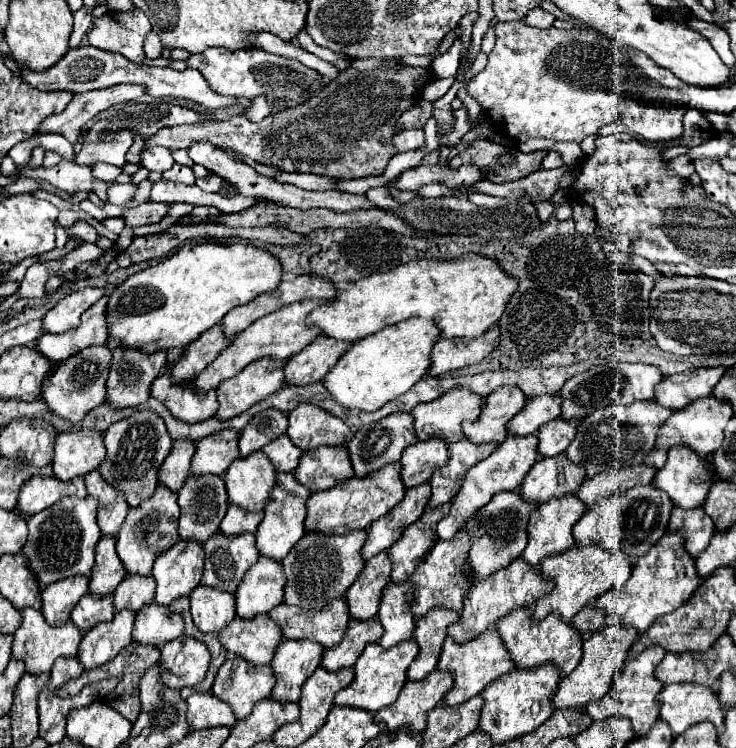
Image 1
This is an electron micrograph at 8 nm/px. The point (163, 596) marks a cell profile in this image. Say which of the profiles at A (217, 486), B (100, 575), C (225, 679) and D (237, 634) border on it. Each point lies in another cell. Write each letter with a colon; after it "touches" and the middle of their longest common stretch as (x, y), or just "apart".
A: touches (191, 540)
B: apart
C: apart
D: apart

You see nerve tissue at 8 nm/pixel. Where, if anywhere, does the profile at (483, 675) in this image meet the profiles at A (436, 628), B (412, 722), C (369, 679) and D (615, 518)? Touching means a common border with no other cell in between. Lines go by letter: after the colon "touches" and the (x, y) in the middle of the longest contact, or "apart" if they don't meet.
A: touches (440, 651)
B: touches (452, 681)
C: apart
D: apart

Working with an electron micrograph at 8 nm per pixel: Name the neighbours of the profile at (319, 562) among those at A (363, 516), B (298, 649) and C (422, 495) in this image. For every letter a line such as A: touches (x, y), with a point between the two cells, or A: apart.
A: touches (336, 534)
B: apart
C: touches (362, 547)

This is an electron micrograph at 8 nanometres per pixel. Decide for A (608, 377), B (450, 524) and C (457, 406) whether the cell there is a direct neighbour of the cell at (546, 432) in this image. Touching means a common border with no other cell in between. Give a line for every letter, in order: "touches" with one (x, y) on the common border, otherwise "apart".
A: touches (569, 420)
B: touches (536, 446)
C: apart

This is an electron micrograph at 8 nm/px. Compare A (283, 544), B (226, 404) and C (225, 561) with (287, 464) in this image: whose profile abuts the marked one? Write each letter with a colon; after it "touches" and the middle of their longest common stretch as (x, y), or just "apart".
A: touches (283, 473)
B: apart
C: apart

